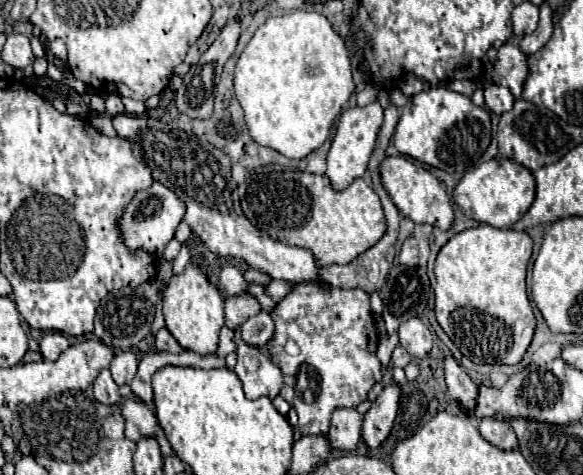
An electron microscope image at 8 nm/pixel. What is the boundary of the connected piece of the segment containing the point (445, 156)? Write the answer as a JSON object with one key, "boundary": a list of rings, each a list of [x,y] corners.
{"boundary":[[[439,86],[411,96],[401,110],[393,142],[403,156],[411,156],[445,172],[463,174],[477,164],[491,142],[491,116],[487,108],[475,106],[469,96]]]}

